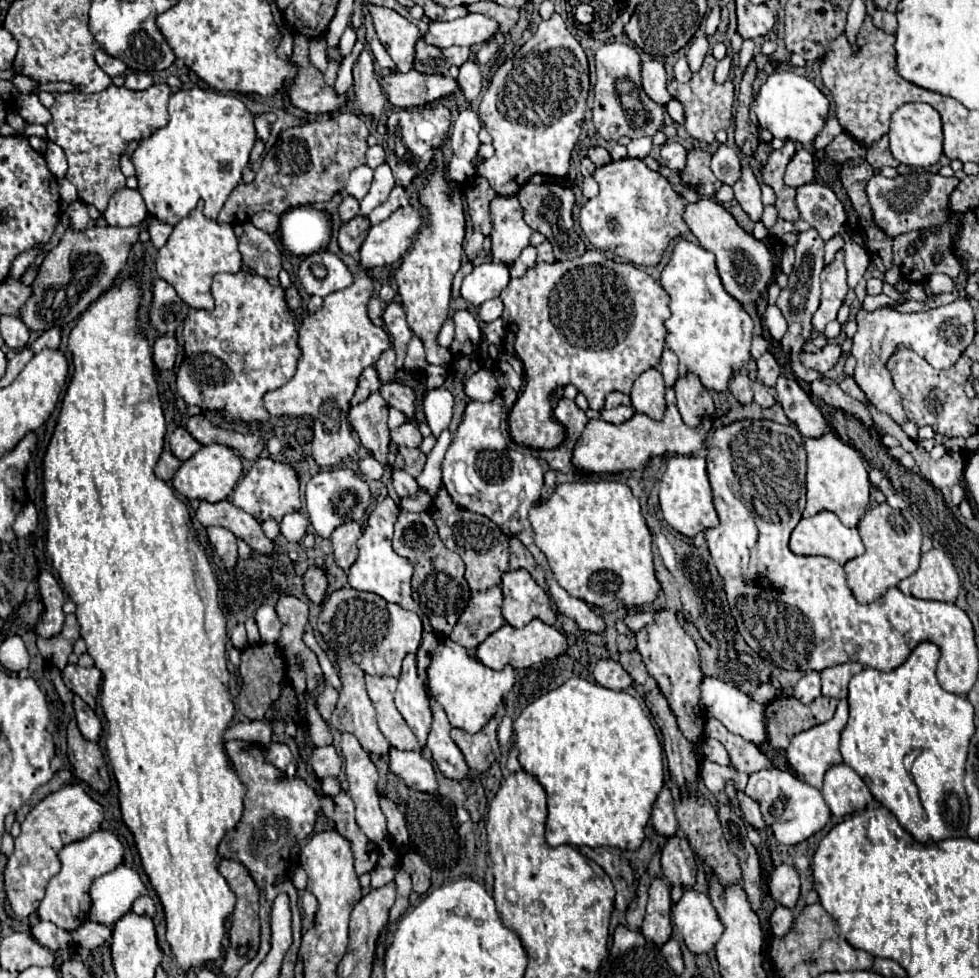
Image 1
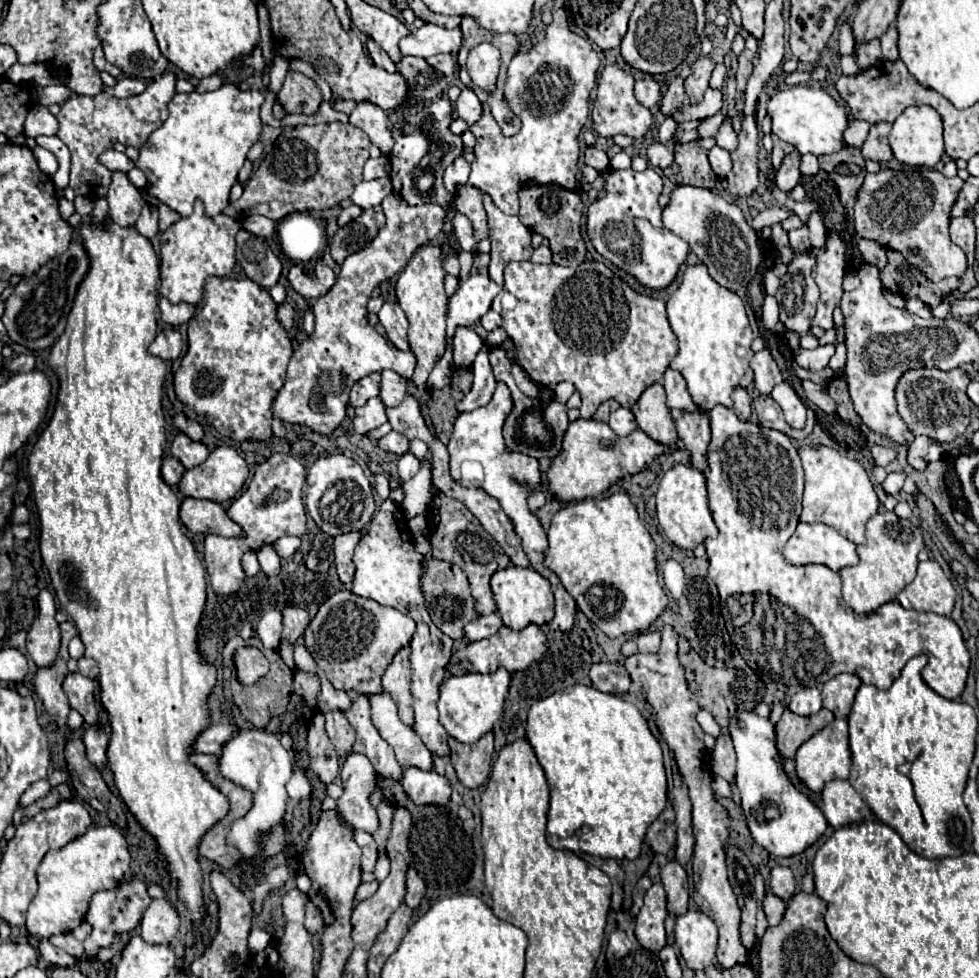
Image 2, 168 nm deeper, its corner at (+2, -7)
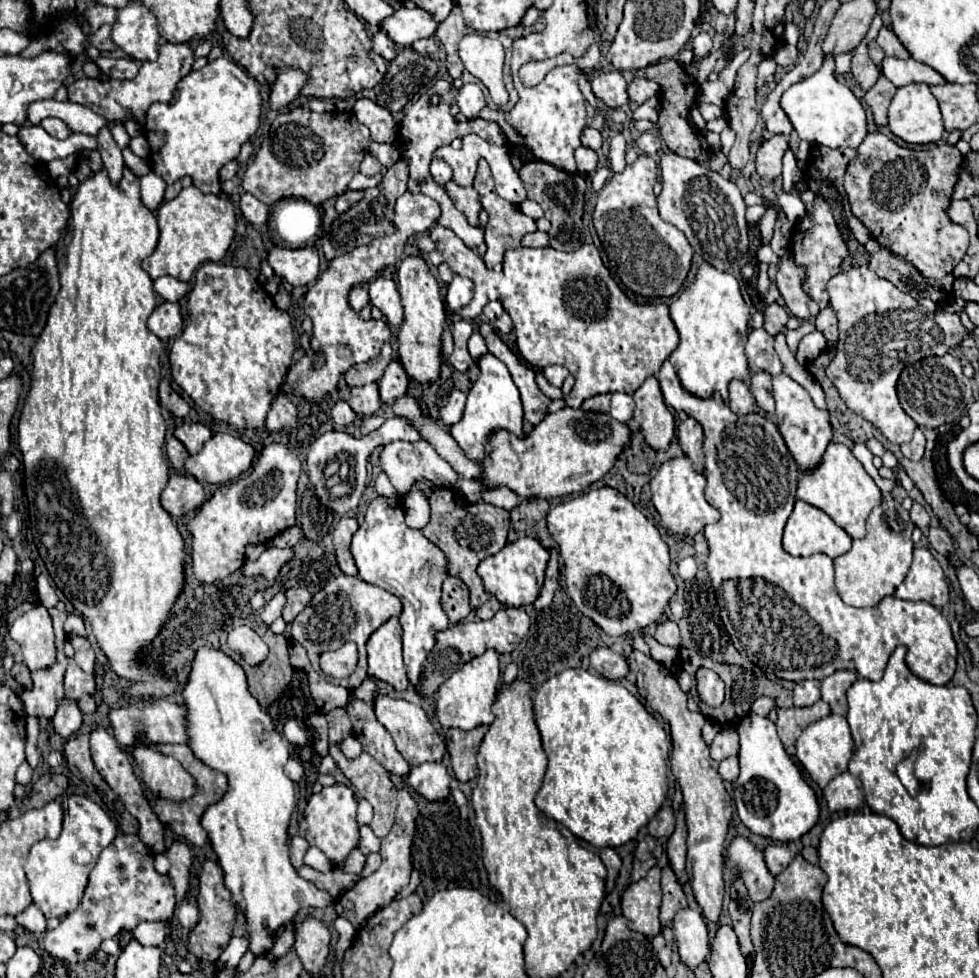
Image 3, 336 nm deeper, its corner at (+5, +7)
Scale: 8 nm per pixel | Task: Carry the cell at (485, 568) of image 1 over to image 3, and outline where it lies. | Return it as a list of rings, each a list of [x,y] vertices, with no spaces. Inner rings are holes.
[[[437,488],[429,496],[429,504],[431,504],[431,520],[421,532],[427,540],[431,540],[435,546],[441,548],[441,552],[447,556],[449,562],[449,574],[459,576],[467,584],[467,588],[471,590],[471,606],[479,608],[491,598],[491,594],[485,592],[483,582],[477,574],[477,566],[481,560],[493,556],[507,544],[509,512],[491,504],[471,504],[451,488]]]

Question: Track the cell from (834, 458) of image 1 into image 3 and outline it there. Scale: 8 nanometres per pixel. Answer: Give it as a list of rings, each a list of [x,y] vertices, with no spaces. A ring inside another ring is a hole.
[[[829,444],[821,462],[811,468],[803,470],[799,474],[799,488],[797,488],[797,500],[803,500],[825,514],[829,514],[835,524],[839,524],[851,538],[863,538],[865,536],[865,520],[869,512],[881,504],[881,490],[873,482],[873,478],[865,472],[861,462],[851,454],[851,450],[845,444]]]

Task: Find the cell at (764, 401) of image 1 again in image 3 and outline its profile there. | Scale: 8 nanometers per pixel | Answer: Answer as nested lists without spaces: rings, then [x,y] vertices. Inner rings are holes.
[[[757,372],[751,378],[751,392],[757,400],[757,406],[765,410],[767,414],[775,414],[775,400],[773,400],[773,388],[771,388],[771,376],[765,372]]]

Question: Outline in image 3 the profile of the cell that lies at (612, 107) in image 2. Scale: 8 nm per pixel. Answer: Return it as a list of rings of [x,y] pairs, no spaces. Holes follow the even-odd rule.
[[[605,72],[593,78],[593,94],[611,108],[625,108],[629,104],[627,82],[621,72]]]

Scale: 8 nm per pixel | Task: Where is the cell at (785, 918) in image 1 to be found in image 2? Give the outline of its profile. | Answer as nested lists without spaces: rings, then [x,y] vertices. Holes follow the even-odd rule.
[[[770,892],[762,900],[762,910],[764,910],[770,926],[776,926],[780,922],[780,916],[784,916],[784,908],[786,908],[786,902]]]

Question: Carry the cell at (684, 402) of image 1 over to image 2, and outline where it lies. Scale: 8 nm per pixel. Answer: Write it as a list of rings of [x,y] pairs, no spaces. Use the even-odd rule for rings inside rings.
[[[684,412],[682,418],[676,422],[678,438],[682,448],[690,452],[692,468],[704,472],[708,468],[706,450],[710,444],[710,424],[704,414],[688,414]]]

